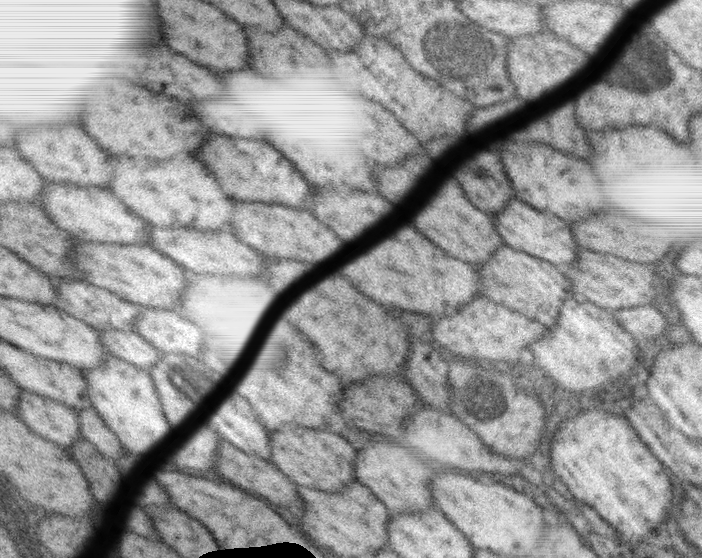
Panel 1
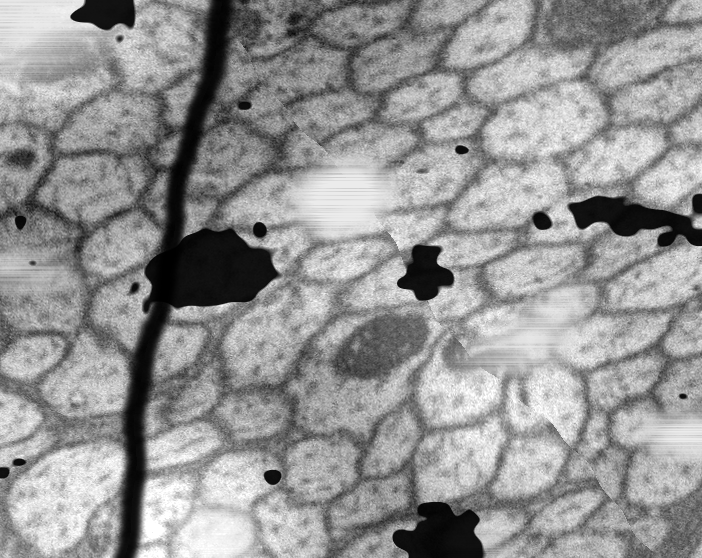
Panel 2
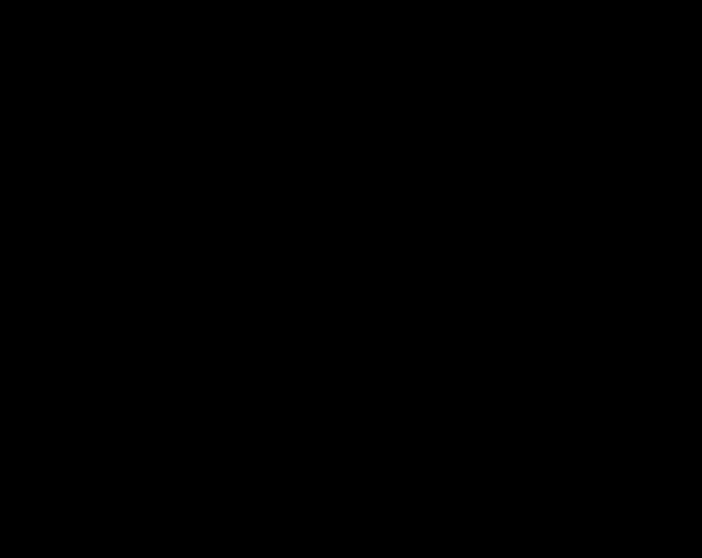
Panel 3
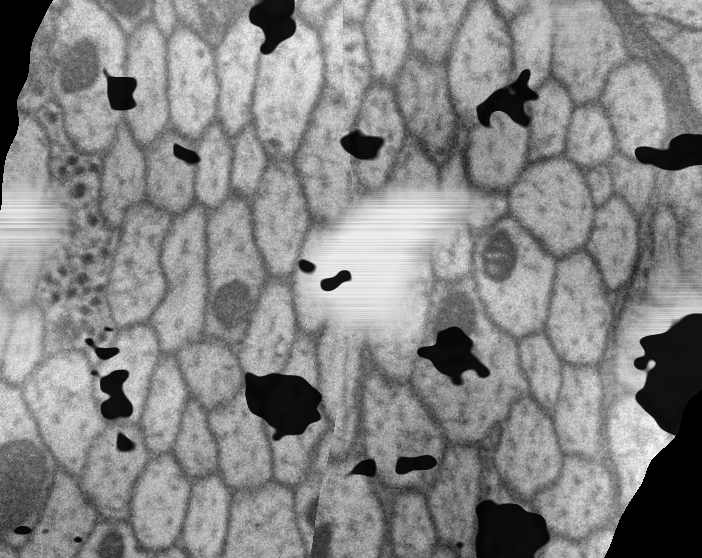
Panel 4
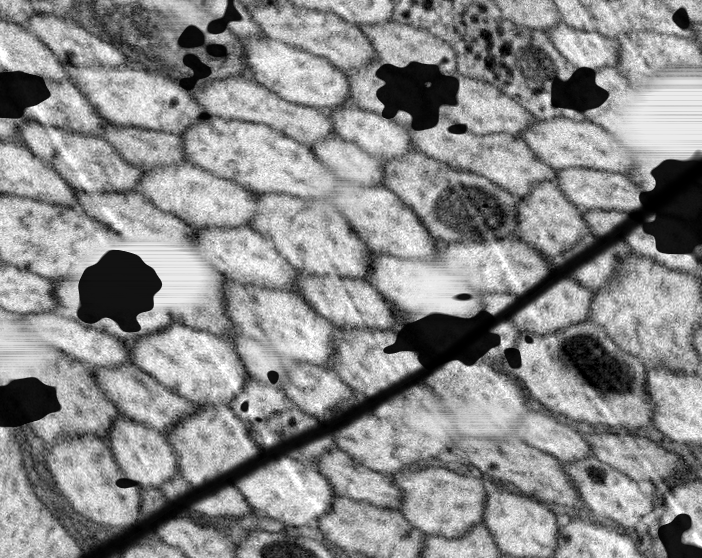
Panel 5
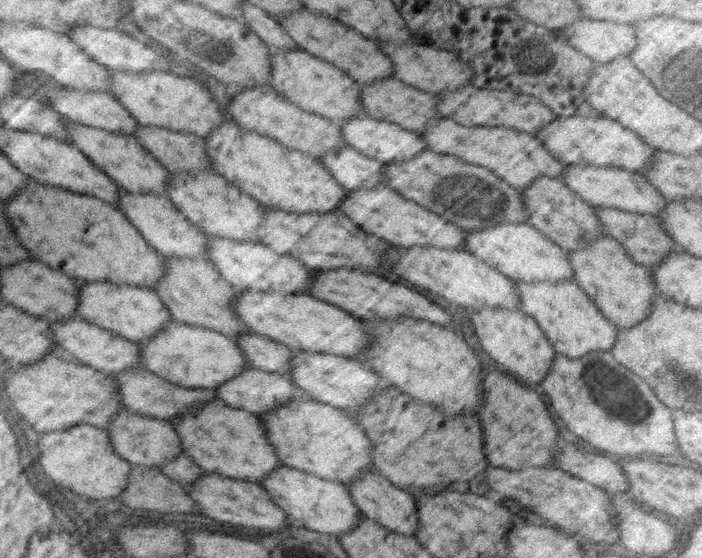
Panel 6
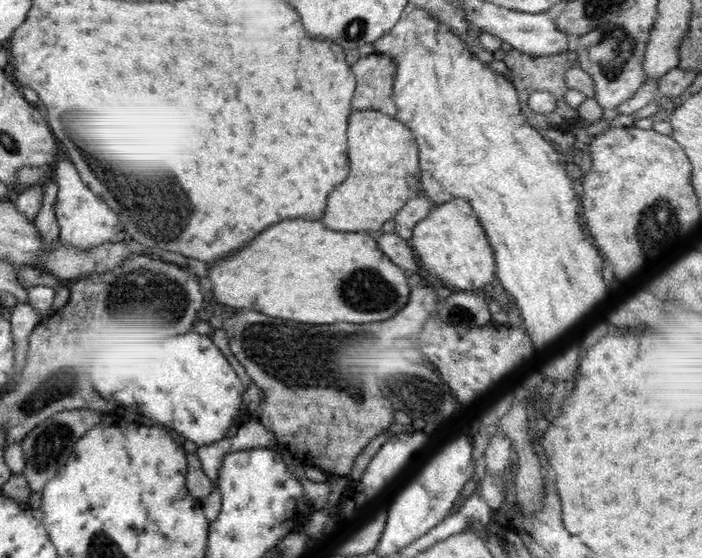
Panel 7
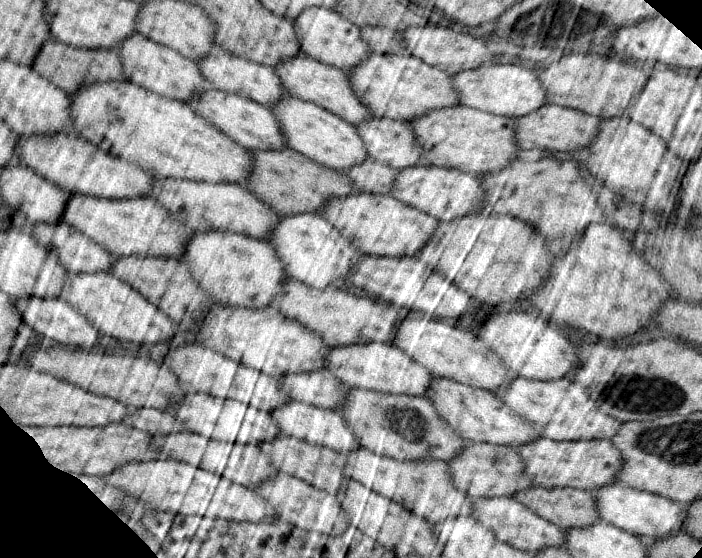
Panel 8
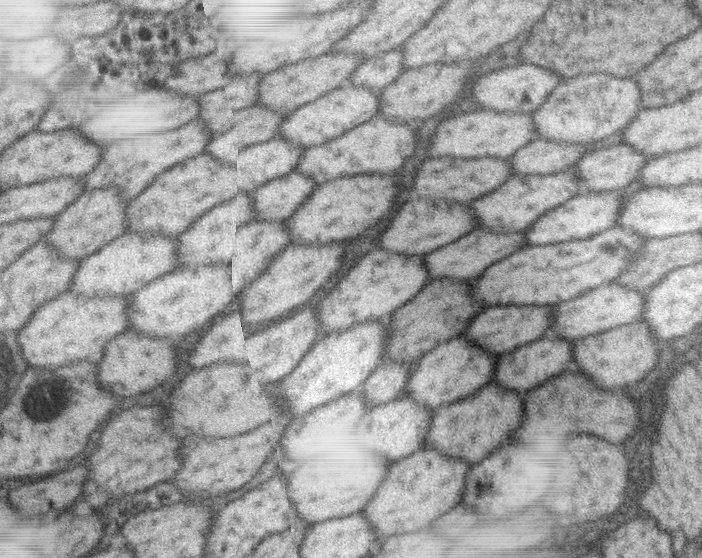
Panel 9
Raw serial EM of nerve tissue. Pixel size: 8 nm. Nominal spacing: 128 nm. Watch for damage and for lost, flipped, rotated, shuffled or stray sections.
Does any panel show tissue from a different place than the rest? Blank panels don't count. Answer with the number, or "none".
7

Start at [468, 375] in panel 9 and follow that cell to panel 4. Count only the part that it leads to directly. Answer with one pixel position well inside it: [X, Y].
[497, 152]

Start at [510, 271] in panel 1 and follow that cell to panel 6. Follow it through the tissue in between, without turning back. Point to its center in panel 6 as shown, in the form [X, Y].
[677, 352]

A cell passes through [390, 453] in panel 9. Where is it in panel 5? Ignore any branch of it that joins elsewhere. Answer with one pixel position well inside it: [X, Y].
[257, 402]

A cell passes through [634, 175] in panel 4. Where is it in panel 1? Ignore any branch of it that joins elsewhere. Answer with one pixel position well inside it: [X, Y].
[104, 478]

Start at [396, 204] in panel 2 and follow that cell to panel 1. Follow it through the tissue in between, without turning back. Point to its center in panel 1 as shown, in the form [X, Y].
[255, 173]

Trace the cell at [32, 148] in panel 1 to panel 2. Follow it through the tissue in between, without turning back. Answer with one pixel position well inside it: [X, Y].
[618, 155]

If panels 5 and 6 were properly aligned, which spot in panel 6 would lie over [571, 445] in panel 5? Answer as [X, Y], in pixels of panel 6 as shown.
[576, 461]

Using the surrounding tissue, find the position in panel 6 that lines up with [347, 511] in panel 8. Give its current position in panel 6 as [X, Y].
[485, 99]

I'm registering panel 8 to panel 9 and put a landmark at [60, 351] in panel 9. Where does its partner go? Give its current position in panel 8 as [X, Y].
[607, 413]

